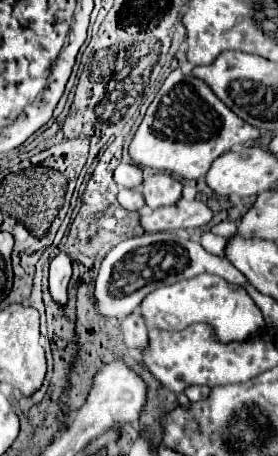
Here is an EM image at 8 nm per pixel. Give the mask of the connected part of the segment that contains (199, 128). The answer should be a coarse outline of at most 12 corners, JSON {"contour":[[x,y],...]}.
{"contour":[[173,70],[129,146],[135,164],[201,178],[259,130]]}

